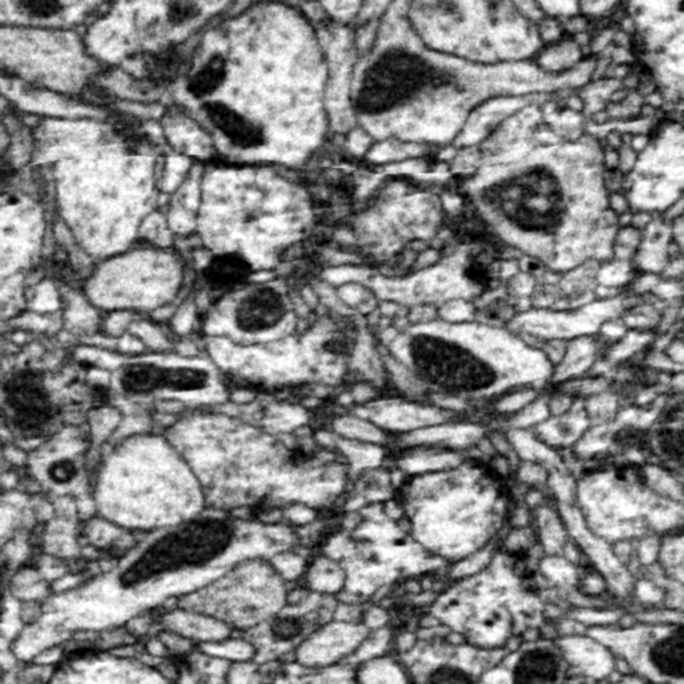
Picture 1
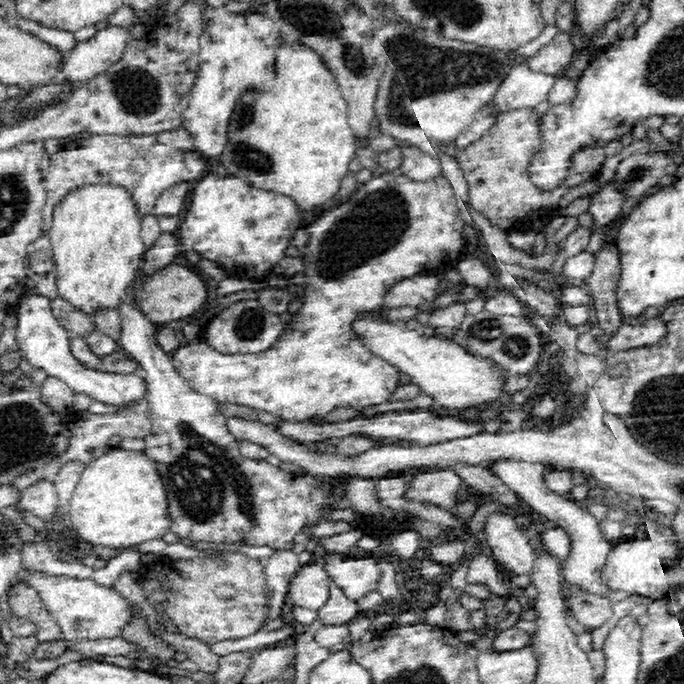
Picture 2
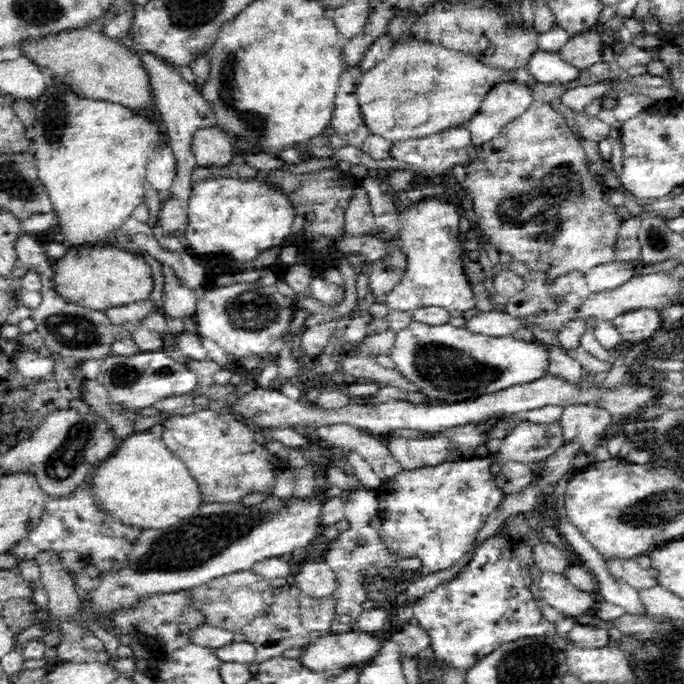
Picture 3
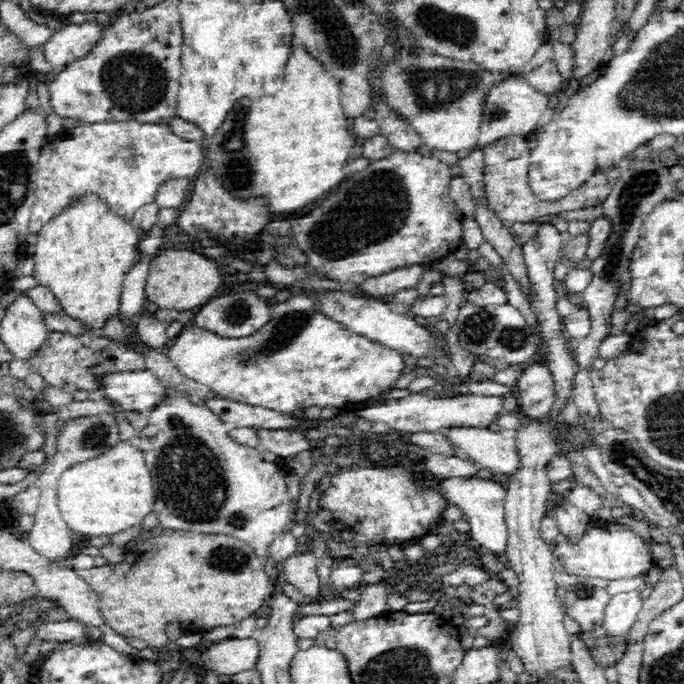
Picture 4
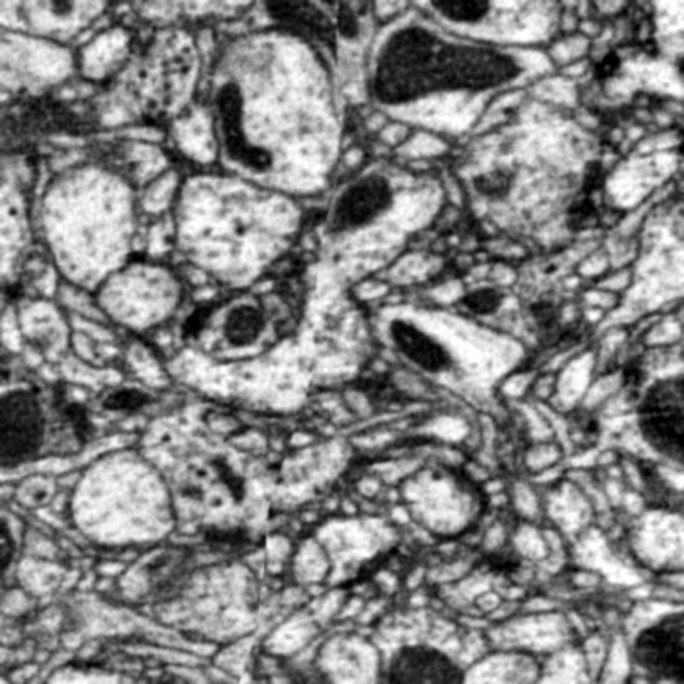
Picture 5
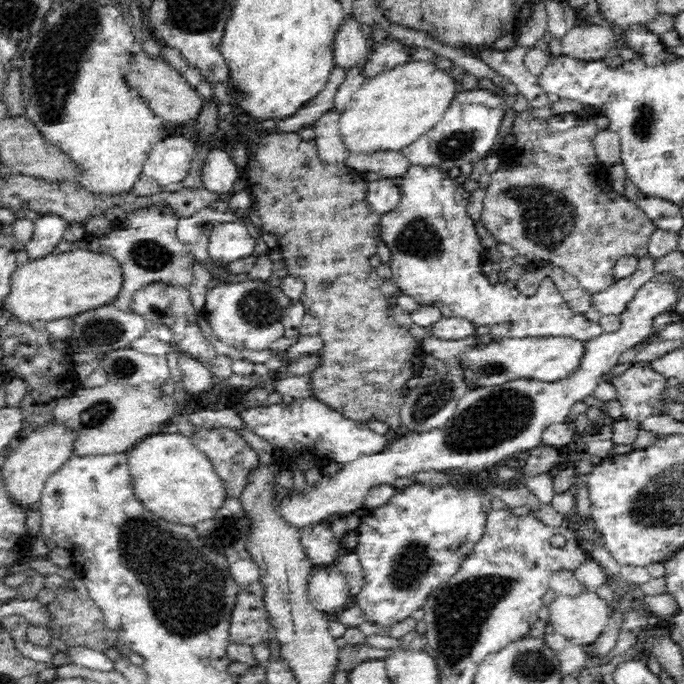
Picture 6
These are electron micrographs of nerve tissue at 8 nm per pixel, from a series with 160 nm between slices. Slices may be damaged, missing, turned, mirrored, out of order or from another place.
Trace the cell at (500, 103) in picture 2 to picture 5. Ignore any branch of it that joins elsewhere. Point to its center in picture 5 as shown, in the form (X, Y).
(561, 91)

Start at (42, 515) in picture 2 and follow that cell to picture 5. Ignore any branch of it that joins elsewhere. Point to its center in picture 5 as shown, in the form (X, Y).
(36, 491)

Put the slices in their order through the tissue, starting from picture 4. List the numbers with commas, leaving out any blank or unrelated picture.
4, 2, 5, 1, 3, 6

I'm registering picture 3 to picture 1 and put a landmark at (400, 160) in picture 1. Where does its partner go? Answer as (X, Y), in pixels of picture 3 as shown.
(414, 159)

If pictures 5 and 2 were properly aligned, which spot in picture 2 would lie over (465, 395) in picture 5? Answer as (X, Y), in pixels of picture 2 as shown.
(469, 422)

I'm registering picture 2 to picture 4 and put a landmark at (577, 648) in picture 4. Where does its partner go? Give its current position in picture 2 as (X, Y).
(583, 661)

